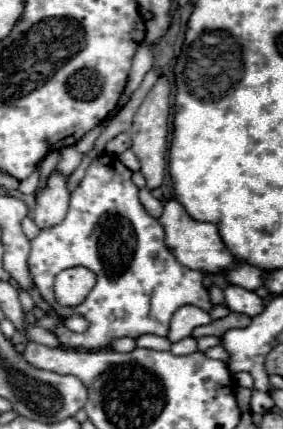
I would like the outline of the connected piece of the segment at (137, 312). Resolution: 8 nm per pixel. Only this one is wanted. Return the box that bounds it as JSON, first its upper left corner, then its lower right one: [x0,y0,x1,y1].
[29,152,211,350]

